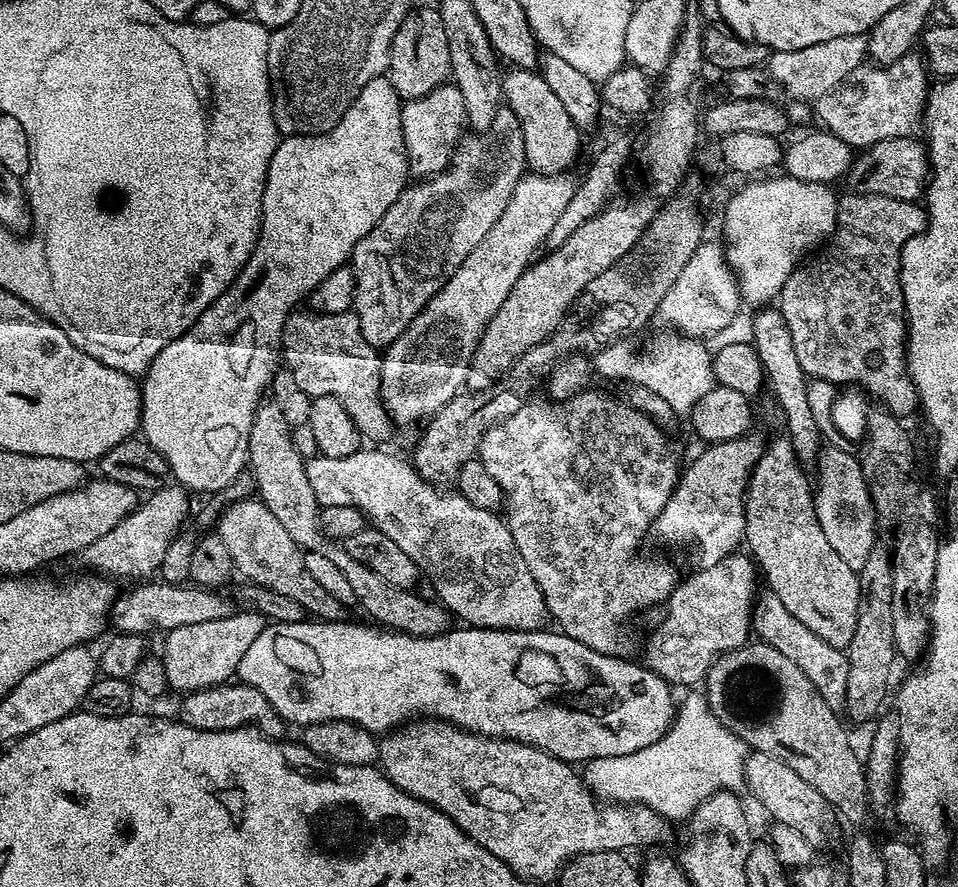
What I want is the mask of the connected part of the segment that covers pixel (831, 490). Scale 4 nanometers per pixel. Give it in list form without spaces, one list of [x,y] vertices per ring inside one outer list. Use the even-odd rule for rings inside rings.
[[[836,446],[823,447],[817,457],[818,478],[814,480],[813,500],[822,534],[829,540],[830,546],[838,553],[838,558],[846,566],[859,570],[866,566],[870,550],[878,543],[878,525],[876,508],[872,504],[872,495],[864,477],[861,461]]]

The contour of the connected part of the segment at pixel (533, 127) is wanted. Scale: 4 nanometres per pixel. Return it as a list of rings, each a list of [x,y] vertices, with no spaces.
[[[509,67],[502,76],[502,96],[506,106],[518,118],[524,132],[526,165],[533,173],[542,176],[559,176],[569,171],[568,167],[580,156],[581,129],[566,114],[562,102],[554,90],[546,86],[539,71],[530,68]]]

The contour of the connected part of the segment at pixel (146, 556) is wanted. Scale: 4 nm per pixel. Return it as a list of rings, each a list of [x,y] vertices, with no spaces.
[[[169,482],[157,492],[147,493],[148,500],[139,505],[135,512],[131,512],[114,530],[102,534],[98,542],[86,546],[78,554],[78,560],[85,564],[85,569],[99,574],[113,581],[132,580],[140,582],[151,574],[159,573],[162,566],[162,558],[166,558],[166,546],[175,536],[181,535],[184,519],[188,516],[188,499],[190,493],[182,485]]]

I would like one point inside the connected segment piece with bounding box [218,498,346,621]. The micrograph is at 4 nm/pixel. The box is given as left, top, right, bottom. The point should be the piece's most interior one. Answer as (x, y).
(260, 549)

